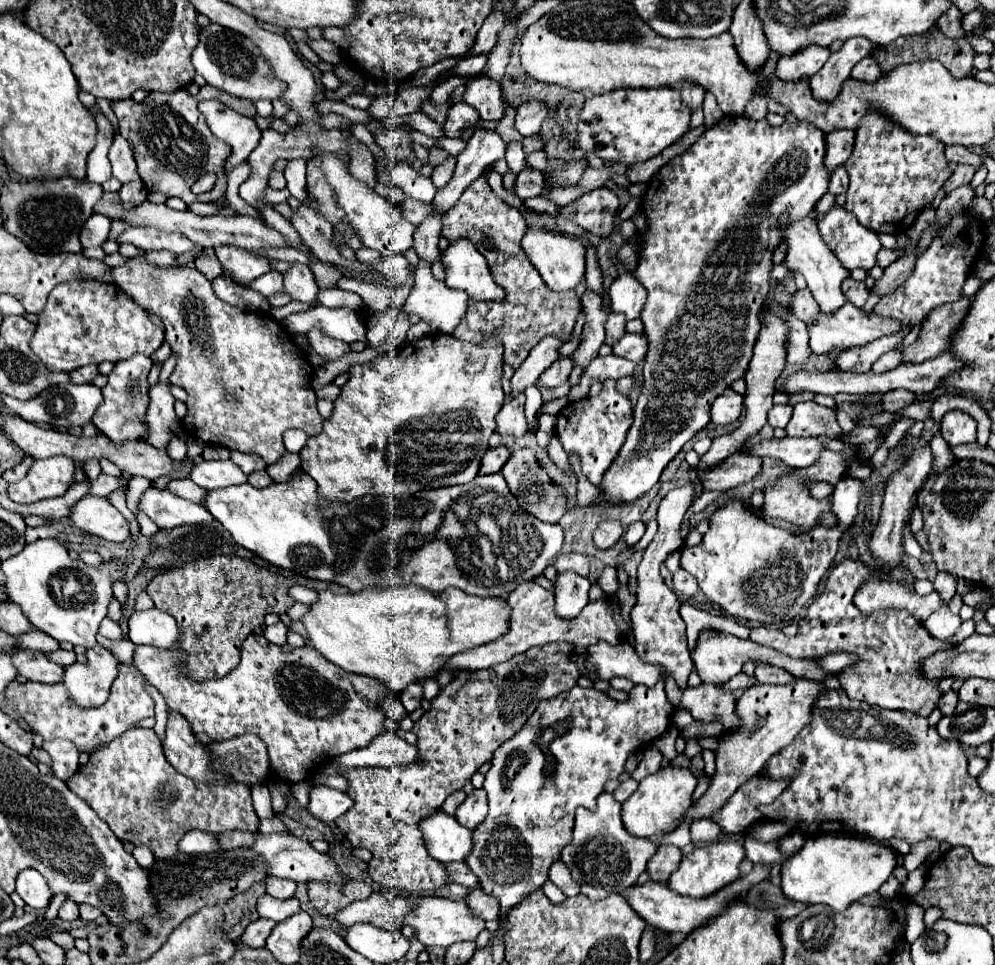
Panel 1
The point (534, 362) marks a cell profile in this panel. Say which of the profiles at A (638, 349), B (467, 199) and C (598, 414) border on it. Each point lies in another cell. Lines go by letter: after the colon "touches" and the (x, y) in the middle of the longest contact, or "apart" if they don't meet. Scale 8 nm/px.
A: apart
B: touches (536, 344)
C: apart

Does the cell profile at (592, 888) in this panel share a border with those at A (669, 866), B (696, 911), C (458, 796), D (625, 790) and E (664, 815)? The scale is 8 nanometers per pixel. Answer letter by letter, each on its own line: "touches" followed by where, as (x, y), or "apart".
A: touches (650, 858)
B: touches (628, 887)
C: apart
D: touches (616, 799)
E: touches (626, 828)

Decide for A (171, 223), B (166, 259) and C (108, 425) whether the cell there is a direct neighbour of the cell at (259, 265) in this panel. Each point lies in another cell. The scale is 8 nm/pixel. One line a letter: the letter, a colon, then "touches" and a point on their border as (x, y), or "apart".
A: touches (234, 246)
B: apart
C: apart

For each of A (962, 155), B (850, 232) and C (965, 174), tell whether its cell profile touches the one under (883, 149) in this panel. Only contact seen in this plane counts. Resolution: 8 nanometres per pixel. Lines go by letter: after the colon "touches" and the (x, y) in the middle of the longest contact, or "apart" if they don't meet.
A: touches (944, 155)
B: touches (858, 221)
C: touches (947, 178)

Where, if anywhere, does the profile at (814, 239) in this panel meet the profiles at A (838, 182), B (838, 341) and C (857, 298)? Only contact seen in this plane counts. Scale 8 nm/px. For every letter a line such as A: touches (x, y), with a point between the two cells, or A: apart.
A: apart
B: touches (833, 310)
C: touches (841, 289)

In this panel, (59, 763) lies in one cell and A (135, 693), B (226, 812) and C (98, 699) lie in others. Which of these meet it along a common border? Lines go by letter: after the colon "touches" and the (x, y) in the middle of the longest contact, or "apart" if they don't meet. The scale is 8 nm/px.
A: touches (65, 739)
B: touches (73, 774)
C: apart

